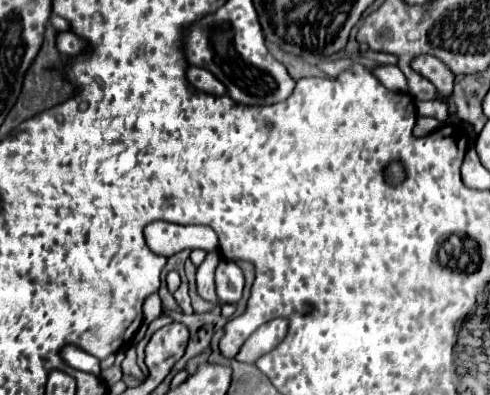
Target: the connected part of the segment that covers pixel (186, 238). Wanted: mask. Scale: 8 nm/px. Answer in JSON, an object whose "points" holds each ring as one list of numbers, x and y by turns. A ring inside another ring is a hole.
{"points":[[154,221,144,229,148,247,164,257,182,249,212,251,218,247,216,233,206,225,174,225,168,221]]}

